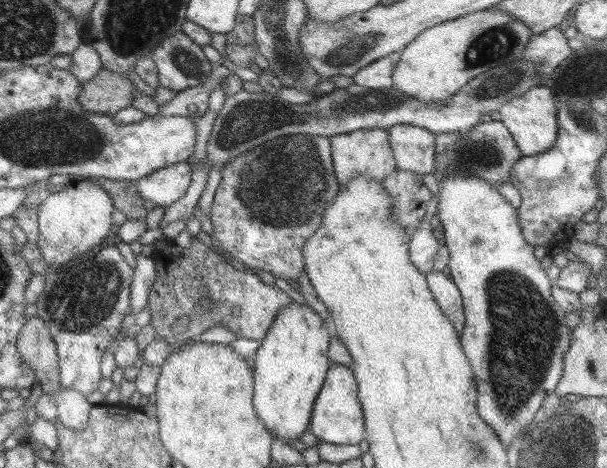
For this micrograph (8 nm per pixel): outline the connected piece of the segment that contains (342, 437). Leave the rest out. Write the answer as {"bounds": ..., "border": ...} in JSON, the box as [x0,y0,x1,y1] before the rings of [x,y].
{"bounds":[309,365,363,445],"border":[[[332,365],[325,374],[323,385],[311,406],[309,433],[320,442],[333,445],[358,445],[363,438],[363,417],[357,397],[354,376],[348,366]]]}

